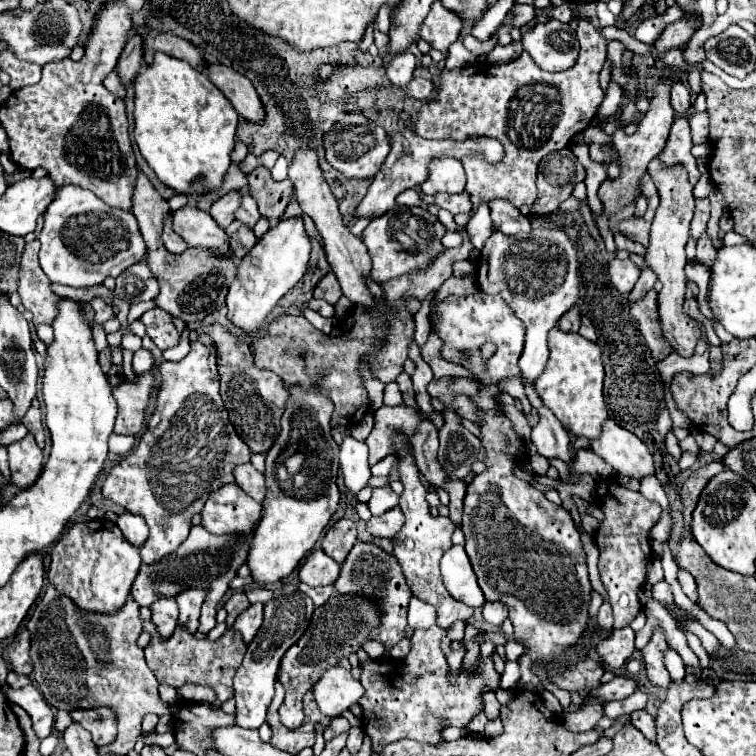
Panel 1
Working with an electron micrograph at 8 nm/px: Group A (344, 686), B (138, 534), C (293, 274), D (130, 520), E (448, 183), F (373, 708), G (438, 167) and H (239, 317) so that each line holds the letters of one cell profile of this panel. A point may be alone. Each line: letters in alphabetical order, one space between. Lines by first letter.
A
B D
C H
E G
F

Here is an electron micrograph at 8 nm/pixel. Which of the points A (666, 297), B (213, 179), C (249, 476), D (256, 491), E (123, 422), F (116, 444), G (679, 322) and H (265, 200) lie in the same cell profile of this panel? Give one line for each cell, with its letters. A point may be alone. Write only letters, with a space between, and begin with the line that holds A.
A G
B
C D
E
F
H

